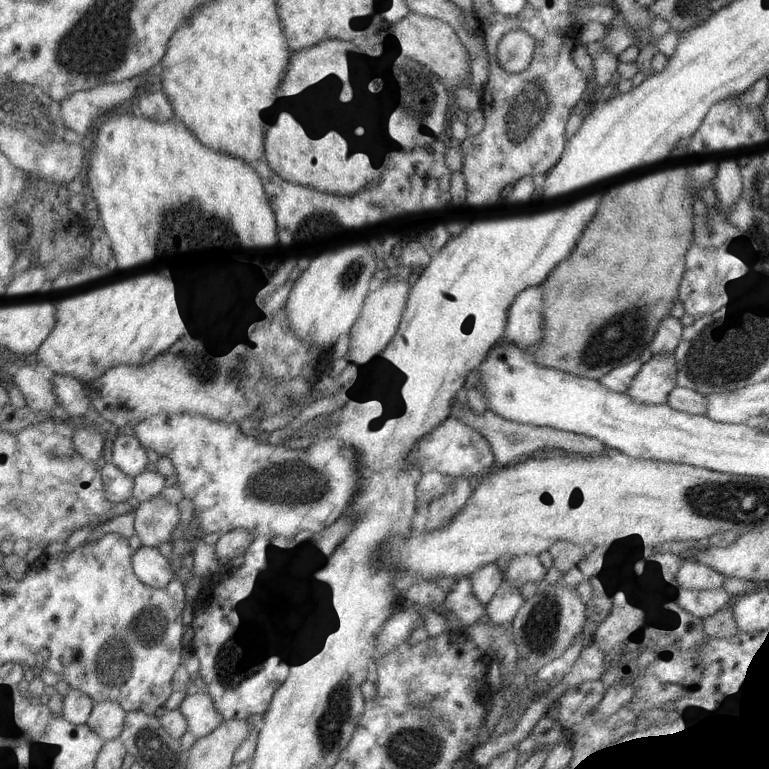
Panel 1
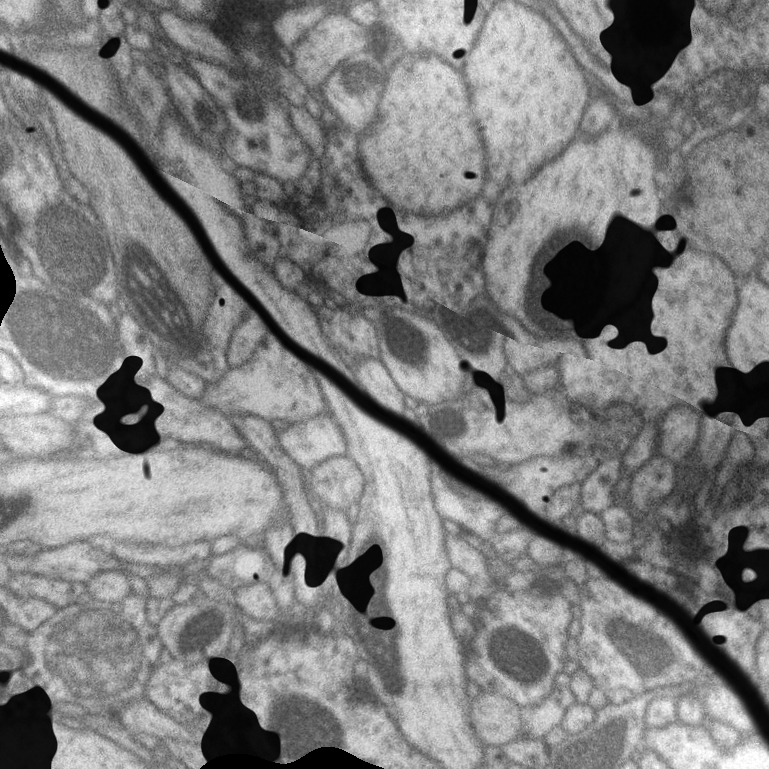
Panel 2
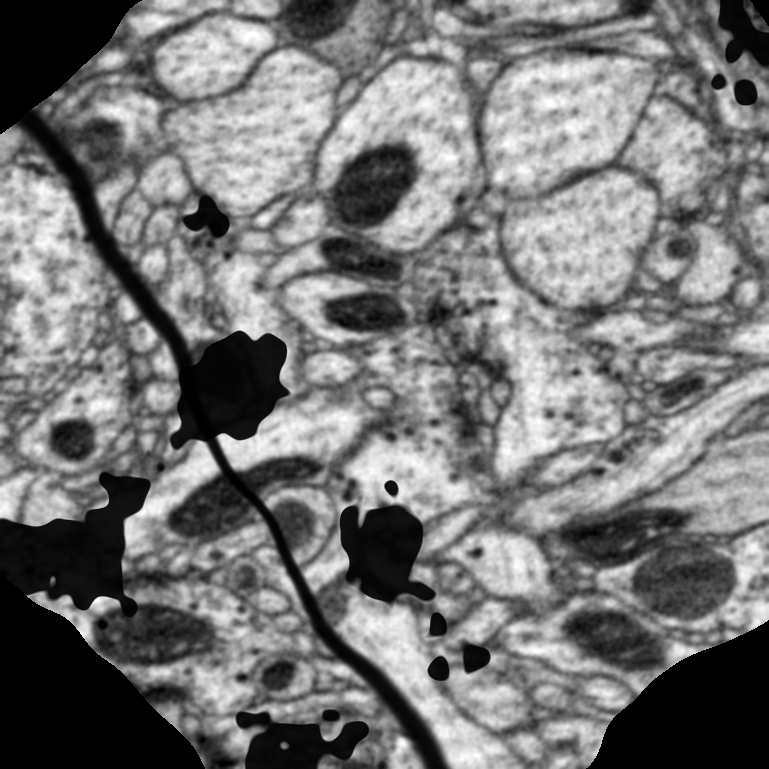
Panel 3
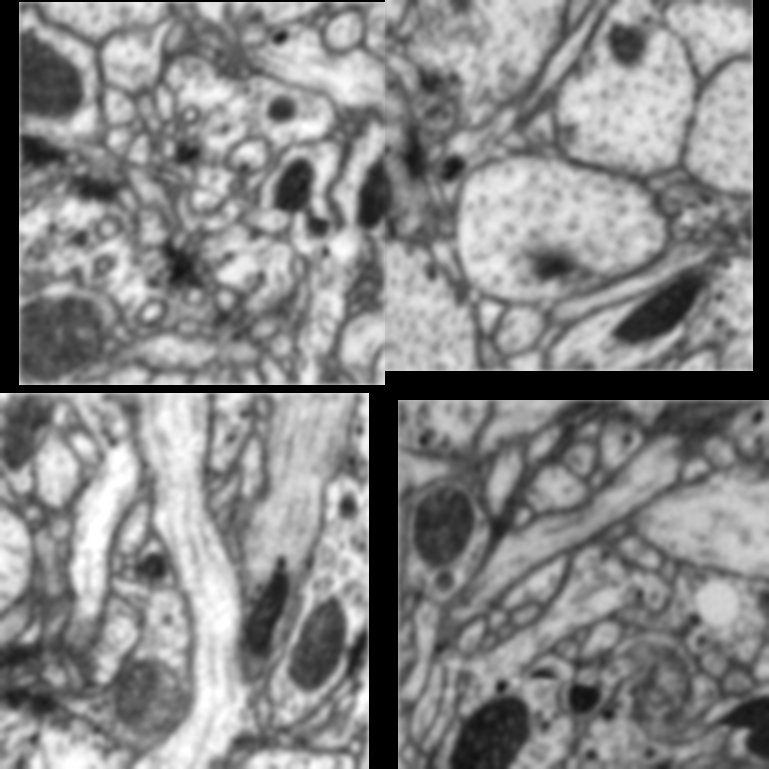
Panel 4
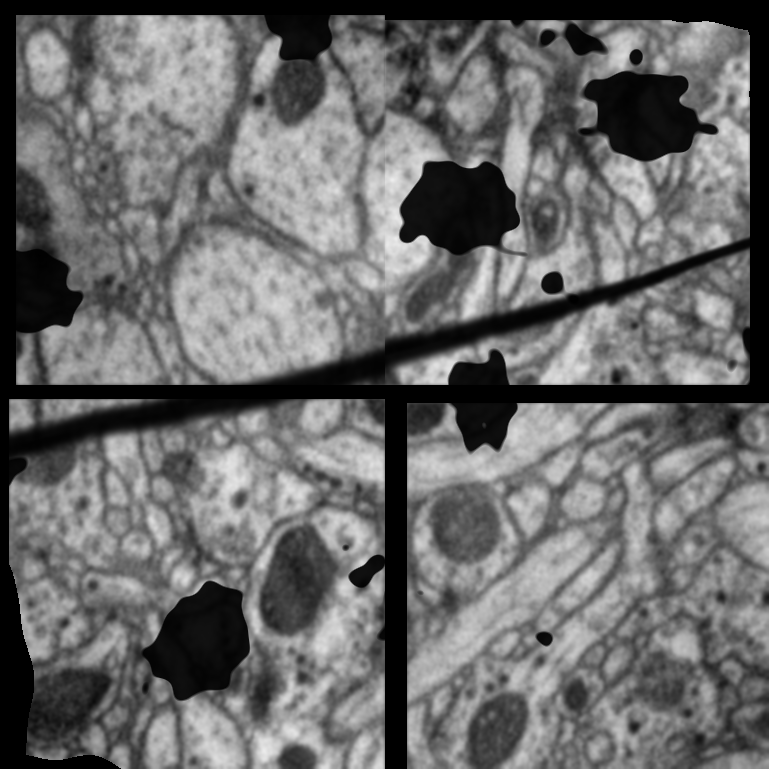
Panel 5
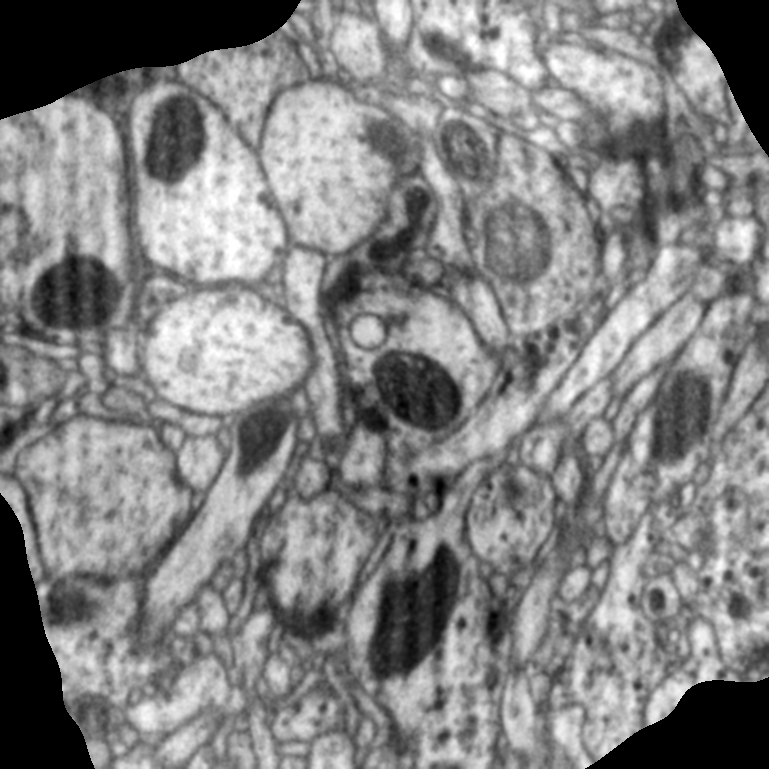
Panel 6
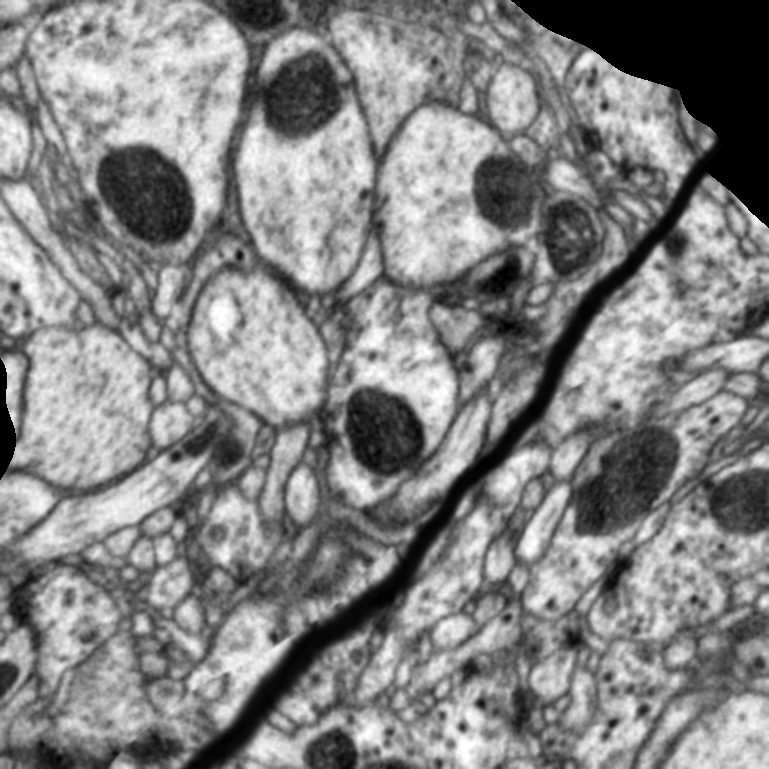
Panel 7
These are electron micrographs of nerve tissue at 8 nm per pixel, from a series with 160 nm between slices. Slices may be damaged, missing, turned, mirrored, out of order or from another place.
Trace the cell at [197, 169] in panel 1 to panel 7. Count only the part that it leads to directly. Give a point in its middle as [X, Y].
[250, 341]

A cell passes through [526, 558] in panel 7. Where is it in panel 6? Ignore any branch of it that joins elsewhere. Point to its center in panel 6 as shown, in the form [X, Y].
[645, 392]

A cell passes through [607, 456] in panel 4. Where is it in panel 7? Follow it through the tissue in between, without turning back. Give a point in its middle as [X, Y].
[482, 724]

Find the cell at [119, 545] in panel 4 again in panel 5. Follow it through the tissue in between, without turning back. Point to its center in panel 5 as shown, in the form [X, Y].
[543, 165]

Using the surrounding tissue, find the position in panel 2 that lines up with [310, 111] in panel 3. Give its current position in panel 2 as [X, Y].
[667, 307]

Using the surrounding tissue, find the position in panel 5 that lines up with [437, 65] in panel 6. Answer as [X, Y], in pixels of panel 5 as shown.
[557, 150]

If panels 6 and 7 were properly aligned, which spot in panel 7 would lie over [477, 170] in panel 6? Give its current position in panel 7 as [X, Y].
[566, 244]

